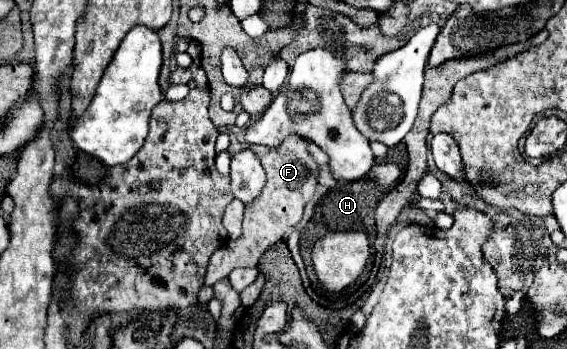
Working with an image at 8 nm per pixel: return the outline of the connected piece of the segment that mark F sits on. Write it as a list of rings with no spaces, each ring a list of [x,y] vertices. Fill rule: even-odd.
[[[296,134],[284,138],[284,142],[278,148],[250,144],[250,150],[254,150],[258,160],[262,162],[266,176],[268,176],[268,182],[266,182],[264,190],[260,192],[260,196],[246,206],[244,222],[242,222],[242,236],[238,240],[227,241],[226,246],[222,246],[218,252],[212,254],[210,264],[208,264],[208,272],[204,278],[206,286],[214,286],[218,280],[226,278],[238,266],[256,266],[258,258],[270,246],[284,240],[286,232],[302,220],[304,204],[312,198],[314,186],[318,184],[316,182],[318,164],[308,154],[302,138],[298,138]]]

